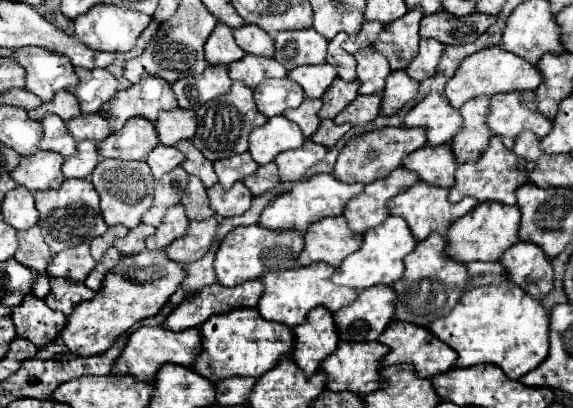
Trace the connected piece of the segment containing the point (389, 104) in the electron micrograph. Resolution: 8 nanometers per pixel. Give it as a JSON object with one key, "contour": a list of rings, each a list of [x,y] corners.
{"contour":[[[392,71],[386,79],[386,89],[382,93],[382,113],[394,115],[398,113],[406,103],[414,101],[418,95],[418,81],[410,79],[406,71]]]}

